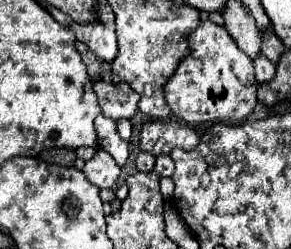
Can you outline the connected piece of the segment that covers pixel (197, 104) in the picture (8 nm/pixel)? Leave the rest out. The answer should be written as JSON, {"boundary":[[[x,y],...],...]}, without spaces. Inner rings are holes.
{"boundary":[[[206,19],[186,37],[186,43],[190,55],[178,63],[174,75],[164,85],[164,97],[172,113],[190,125],[208,121],[228,123],[248,117],[256,107],[258,81],[252,61],[242,53],[230,33],[222,25]]]}

